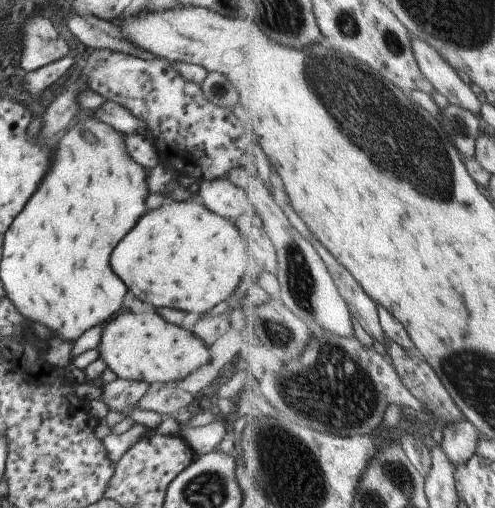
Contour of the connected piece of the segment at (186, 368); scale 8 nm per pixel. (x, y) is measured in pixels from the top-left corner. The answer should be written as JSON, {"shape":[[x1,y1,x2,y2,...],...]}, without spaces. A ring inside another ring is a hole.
{"shape":[[156,311,146,314,120,312,101,332,99,356,107,367,124,380,134,382,176,382,210,362,210,349,192,331,183,330,164,320]]}

